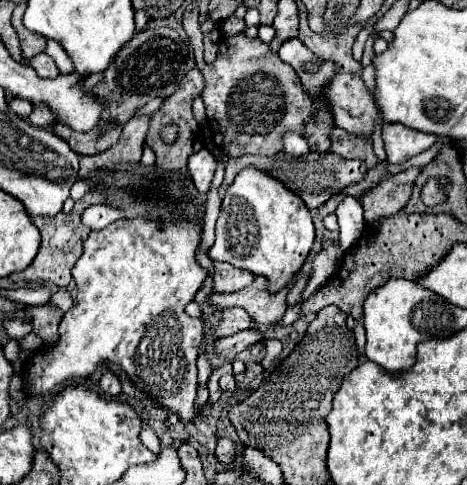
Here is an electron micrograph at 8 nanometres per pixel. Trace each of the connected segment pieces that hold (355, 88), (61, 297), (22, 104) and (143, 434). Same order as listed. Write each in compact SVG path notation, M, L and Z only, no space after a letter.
M362 71L338 73L328 85L328 101L338 127L352 135L372 137L378 109L372 95L364 87Z
M58 289L58 291L52 295L50 303L54 303L56 307L60 307L64 313L74 305L74 301L72 301L72 297L70 297L70 293L68 293L66 289Z
M14 99L14 101L10 101L10 109L12 109L16 115L28 119L28 115L30 115L32 109L34 109L34 105L32 105L30 101L26 101L26 99Z
M144 427L144 429L140 431L140 441L142 441L142 443L144 443L152 453L160 453L160 441L158 441L154 429Z

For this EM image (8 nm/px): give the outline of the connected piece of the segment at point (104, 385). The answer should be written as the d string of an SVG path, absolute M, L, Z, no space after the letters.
M104 371L102 373L102 379L100 379L100 389L106 393L106 395L110 395L110 397L114 397L114 395L118 395L122 389L120 389L120 379L112 373L112 371Z

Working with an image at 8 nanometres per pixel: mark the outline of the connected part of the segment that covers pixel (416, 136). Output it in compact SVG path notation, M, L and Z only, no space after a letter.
M386 123L382 127L382 139L390 163L404 163L436 143L436 135L420 133L400 123Z

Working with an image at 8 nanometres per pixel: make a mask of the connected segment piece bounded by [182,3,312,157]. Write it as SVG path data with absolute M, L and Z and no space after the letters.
M192 3L182 17L184 31L190 35L190 45L200 73L204 75L202 99L206 117L214 131L214 143L228 157L242 155L274 155L282 151L282 135L286 131L302 133L304 121L312 115L312 101L302 91L302 83L290 65L282 63L276 53L262 41L252 41L244 33L226 39L220 45L212 65L202 59L202 33L198 25L198 7Z

